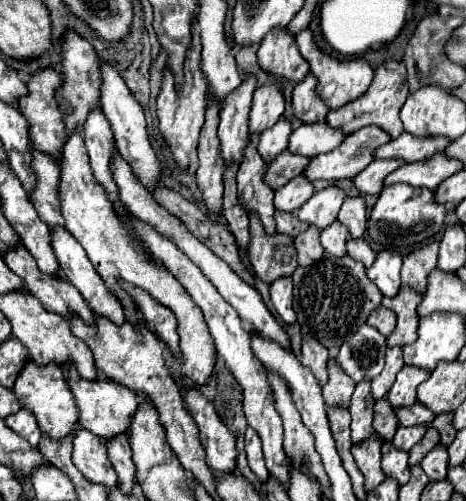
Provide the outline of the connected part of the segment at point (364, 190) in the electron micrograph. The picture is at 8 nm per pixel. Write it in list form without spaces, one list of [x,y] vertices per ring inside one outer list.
[[[377,160],[377,162],[371,162],[365,170],[361,170],[353,178],[353,186],[361,194],[379,194],[381,188],[383,188],[383,176],[387,176],[395,168],[399,168],[399,160]]]

